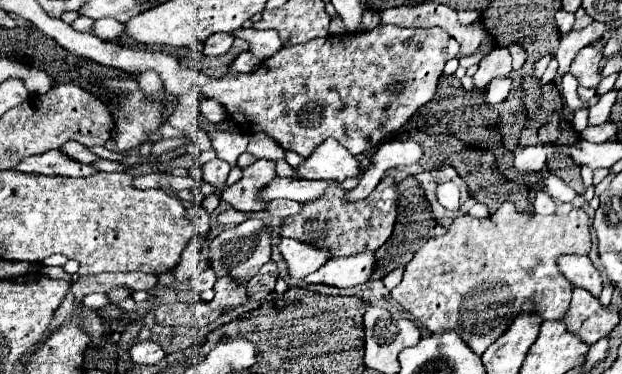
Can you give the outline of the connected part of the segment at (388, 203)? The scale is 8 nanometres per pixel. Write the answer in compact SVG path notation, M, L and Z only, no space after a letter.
M385 176L377 184L377 188L365 200L359 202L349 202L347 190L343 190L339 184L331 184L331 190L327 190L323 198L315 198L315 202L303 202L299 214L285 218L277 234L323 248L331 254L331 258L343 258L363 252L375 252L379 246L383 246L393 232L395 218L397 182L391 176Z

